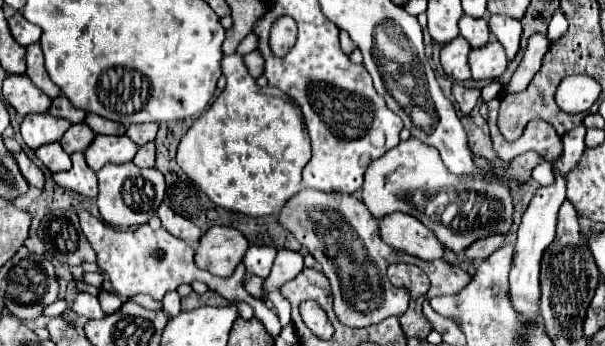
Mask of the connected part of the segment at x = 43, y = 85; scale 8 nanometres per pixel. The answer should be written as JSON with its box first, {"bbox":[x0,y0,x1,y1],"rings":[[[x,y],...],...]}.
{"bbox":[26,44,60,98],"rings":[[[30,44],[28,46],[28,70],[26,74],[30,76],[30,80],[50,98],[56,98],[60,96],[60,88],[52,84],[52,80],[48,78],[48,72],[44,68],[44,56],[42,56],[42,50],[40,50],[40,44]]]}

